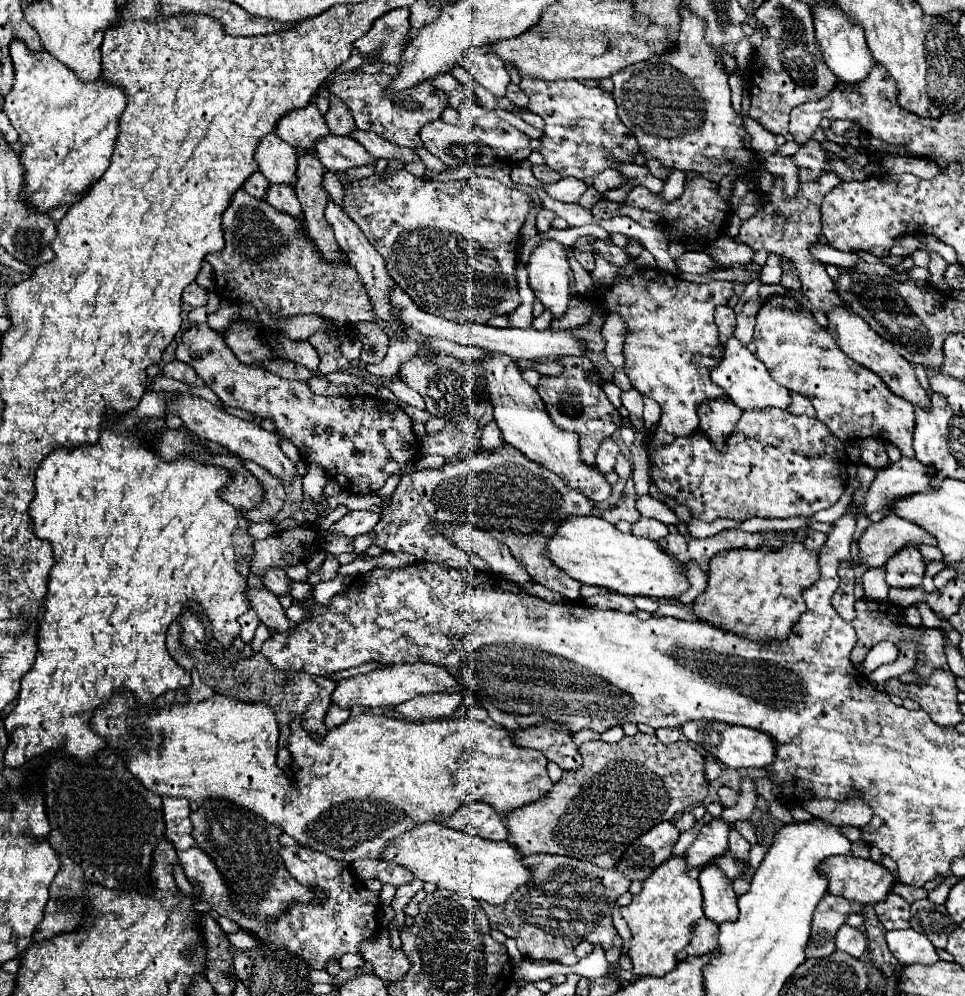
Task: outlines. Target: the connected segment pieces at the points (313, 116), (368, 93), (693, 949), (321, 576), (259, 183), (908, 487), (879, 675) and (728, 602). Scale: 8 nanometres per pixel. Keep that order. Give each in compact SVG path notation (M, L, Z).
M316 104L300 108L298 112L288 112L274 130L284 142L302 150L314 152L314 146L320 138L328 136L330 130L324 122L324 116L318 112Z
M346 72L346 74L334 76L330 84L330 92L336 94L348 106L348 110L354 116L356 128L364 132L374 132L380 138L392 144L398 144L402 148L410 148L410 150L422 148L424 144L418 134L422 126L442 116L442 112L448 108L448 96L436 86L432 86L430 82L422 82L412 90L404 90L400 94L384 94L388 84L390 84L390 76L384 76L384 74L366 76L358 72Z
M700 918L694 924L690 942L677 954L678 961L685 960L691 956L702 956L702 954L712 952L716 948L716 934L718 934L718 924L714 924L712 920Z
M328 554L326 560L324 560L324 564L320 566L320 570L318 570L318 572L310 572L308 578L306 578L306 582L308 582L310 586L316 586L318 582L332 580L332 578L336 578L336 576L338 576L338 560Z
M254 172L248 180L246 180L246 184L244 184L244 190L250 194L250 196L254 196L254 198L264 198L266 196L266 190L270 188L270 184L268 184L268 180L260 174L260 172Z
M900 458L888 468L876 472L874 482L864 496L862 508L858 508L854 502L852 510L856 516L864 512L872 522L880 522L884 516L890 514L896 500L912 496L916 492L926 492L926 488L930 488L932 476L934 468L918 464L918 460Z
M906 640L902 642L902 648L900 648L900 654L898 654L898 660L892 662L892 664L886 664L886 666L880 666L876 672L872 672L868 676L868 680L872 682L872 686L876 690L884 690L884 682L888 678L894 678L894 676L900 676L908 670L914 668L916 664L916 656L918 656L918 644L914 644L912 640Z
M786 544L786 548L778 552L722 552L722 556L714 556L710 560L708 570L708 586L702 596L698 596L692 604L694 614L718 626L724 632L732 632L736 636L754 640L754 642L772 642L772 640L786 640L792 632L792 626L798 622L800 614L806 610L802 592L818 580L818 554L808 552L804 544Z

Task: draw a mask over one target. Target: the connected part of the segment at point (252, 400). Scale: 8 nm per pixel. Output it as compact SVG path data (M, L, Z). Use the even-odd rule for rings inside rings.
M208 324L184 332L176 358L190 364L226 406L272 418L276 430L292 440L306 464L320 464L330 478L352 494L380 490L388 476L406 470L420 456L412 420L398 404L370 396L318 396L306 382L286 380L258 366L242 364Z

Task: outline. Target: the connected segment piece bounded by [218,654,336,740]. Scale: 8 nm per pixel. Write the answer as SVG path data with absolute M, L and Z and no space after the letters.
M254 654L252 658L240 660L234 668L228 668L228 678L220 678L218 686L220 686L220 692L232 700L268 704L276 712L280 730L284 724L300 716L302 728L314 740L322 740L328 732L324 726L324 716L332 704L330 694L336 688L336 684L330 678L316 678L316 676L298 674L298 672L278 672L278 668L268 664L268 660L262 654Z

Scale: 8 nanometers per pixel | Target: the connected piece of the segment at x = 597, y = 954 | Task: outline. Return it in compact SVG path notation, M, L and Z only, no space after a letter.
M594 948L594 952L582 960L578 960L572 966L572 972L576 972L578 976L584 978L598 978L598 976L606 976L608 974L608 960L604 958L604 950L602 948Z

